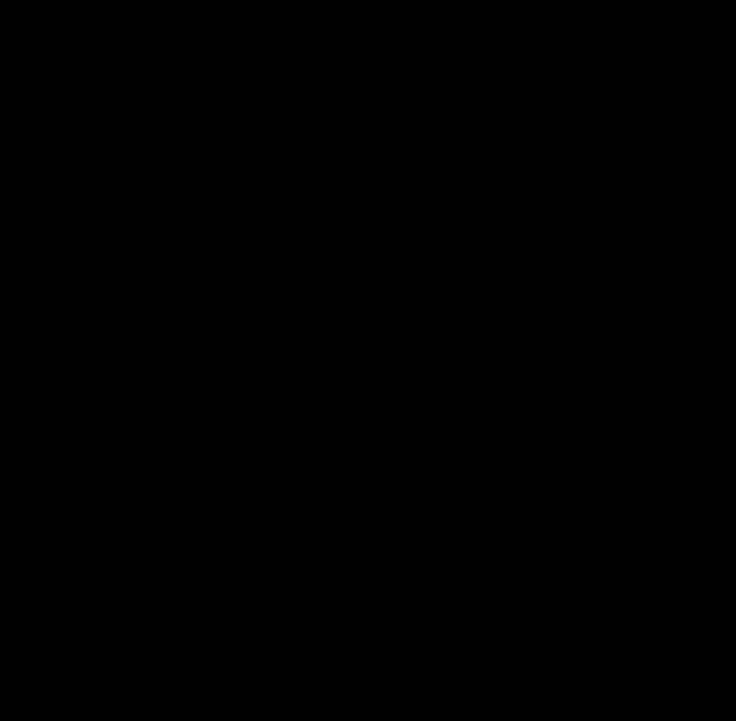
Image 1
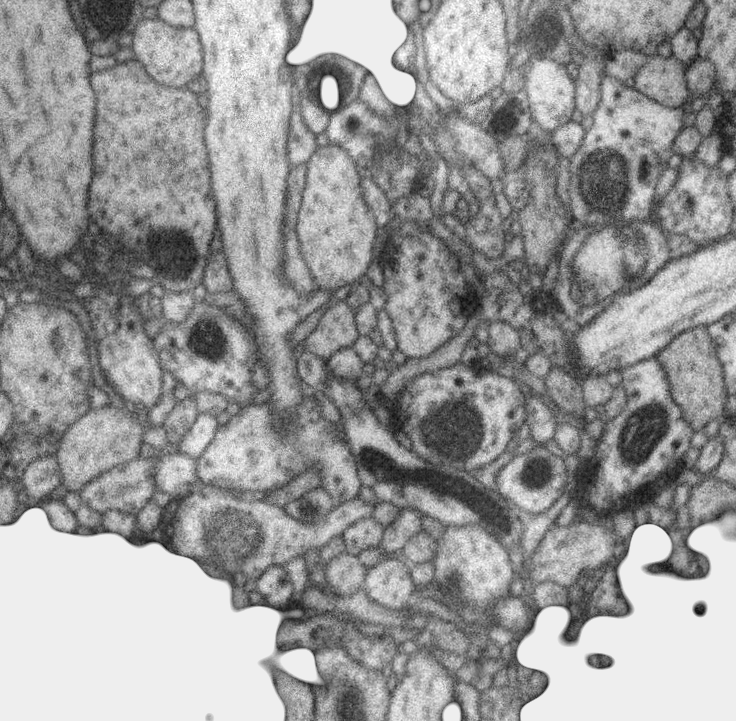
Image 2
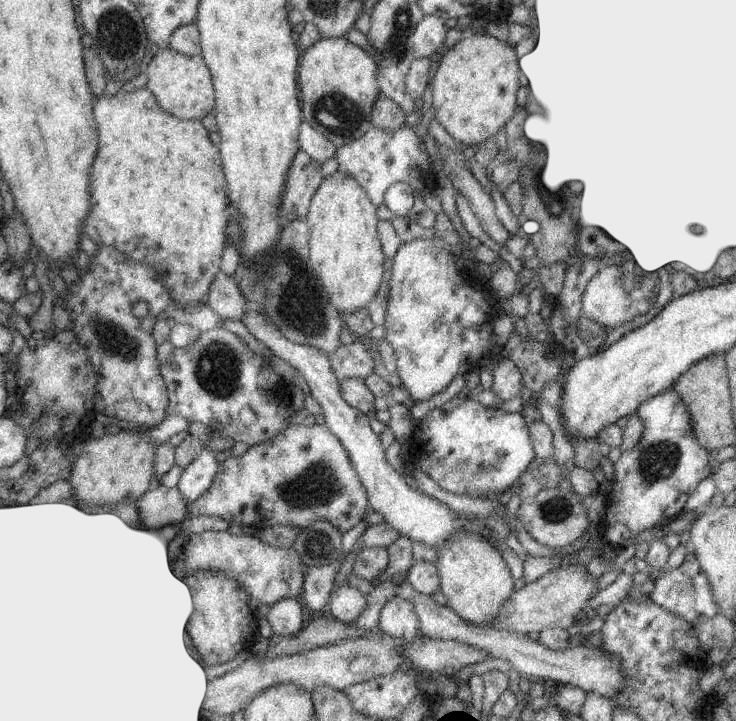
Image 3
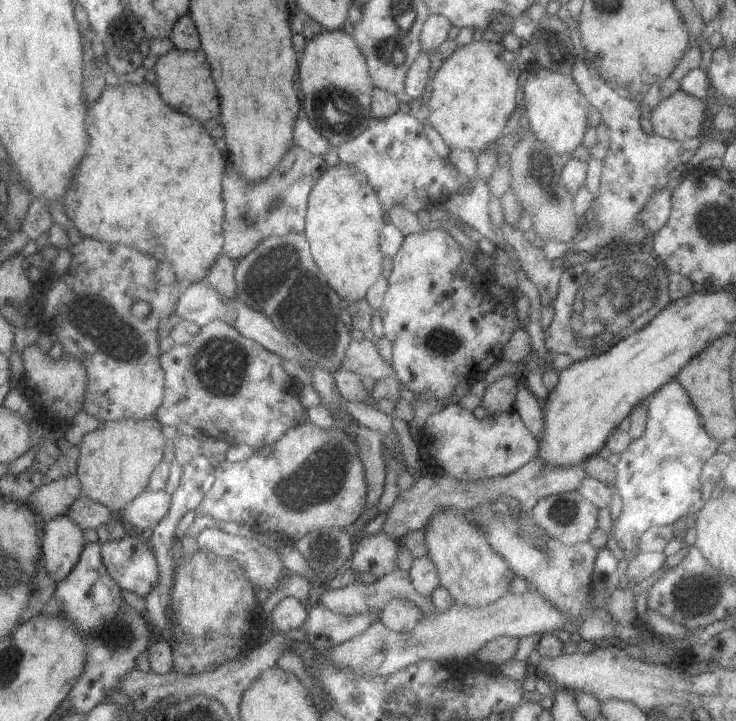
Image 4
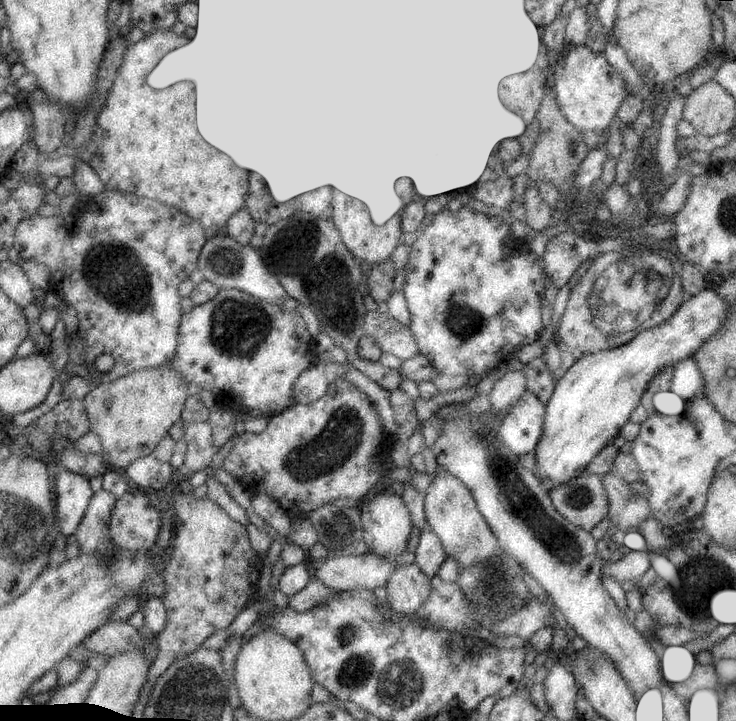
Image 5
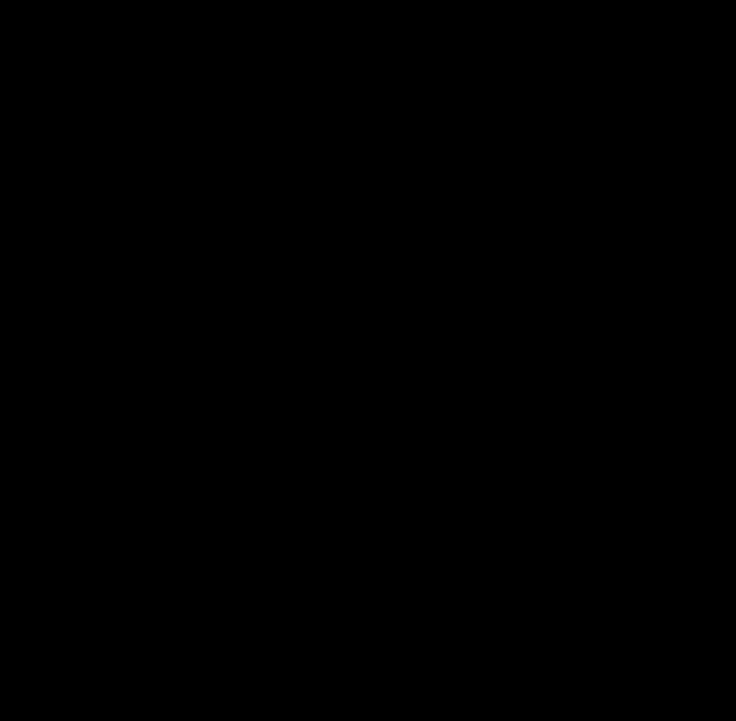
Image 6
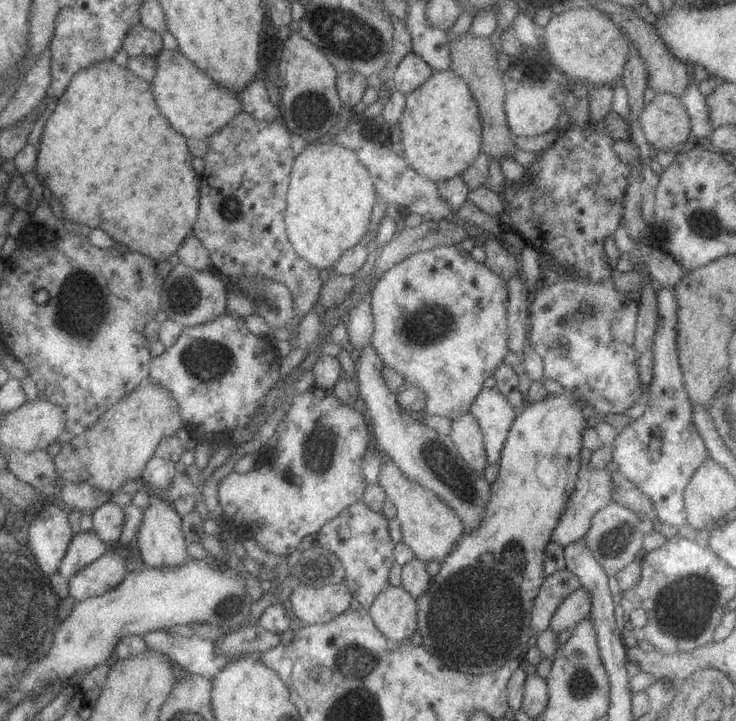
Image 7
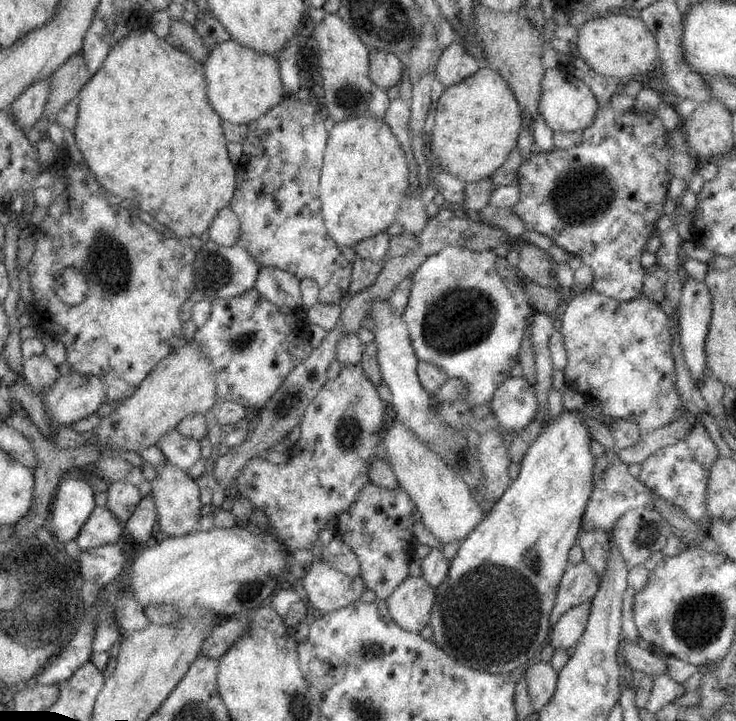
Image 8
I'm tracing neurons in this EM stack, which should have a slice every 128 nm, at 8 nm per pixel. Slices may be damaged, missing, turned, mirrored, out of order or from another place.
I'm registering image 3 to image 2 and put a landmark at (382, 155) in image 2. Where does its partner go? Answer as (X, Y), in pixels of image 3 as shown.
(390, 189)

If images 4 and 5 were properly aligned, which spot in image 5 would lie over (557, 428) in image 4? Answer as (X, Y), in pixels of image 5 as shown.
(569, 413)

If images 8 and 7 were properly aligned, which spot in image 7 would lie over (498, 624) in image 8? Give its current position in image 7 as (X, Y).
(485, 630)

